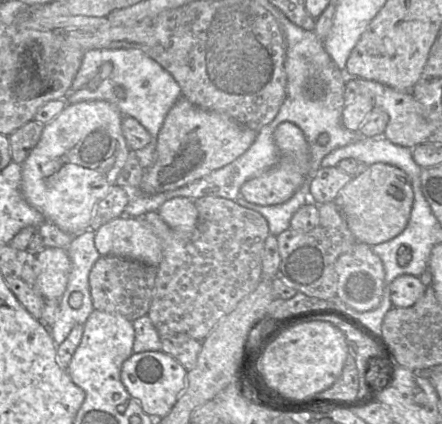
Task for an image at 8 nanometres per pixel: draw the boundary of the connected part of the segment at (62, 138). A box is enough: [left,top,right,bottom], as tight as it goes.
[21,100,129,236]

